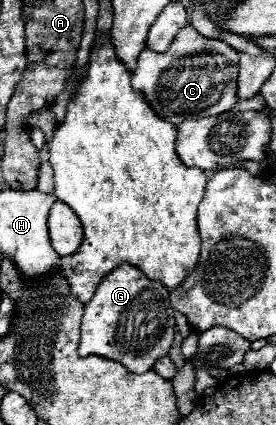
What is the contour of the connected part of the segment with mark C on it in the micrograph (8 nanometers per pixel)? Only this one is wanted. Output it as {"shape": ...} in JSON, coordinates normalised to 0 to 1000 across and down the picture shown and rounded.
{"shape":[[[696,61],[659,66],[601,122],[522,113],[500,160],[478,174],[478,207],[507,216],[543,254],[601,287],[652,292],[688,278],[790,273],[826,264],[862,235],[848,226],[862,184],[862,122],[804,94],[725,85]]]}

